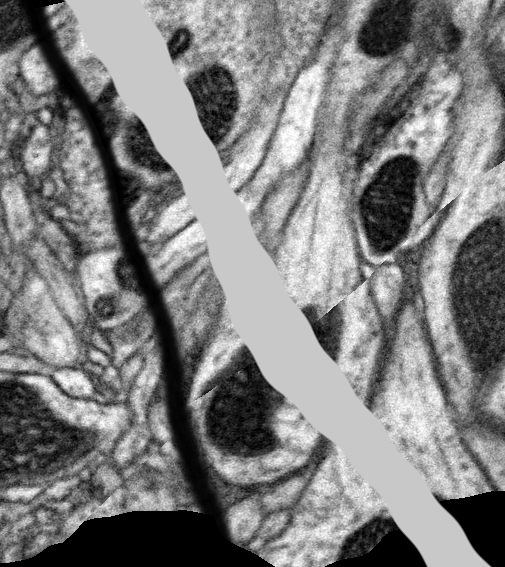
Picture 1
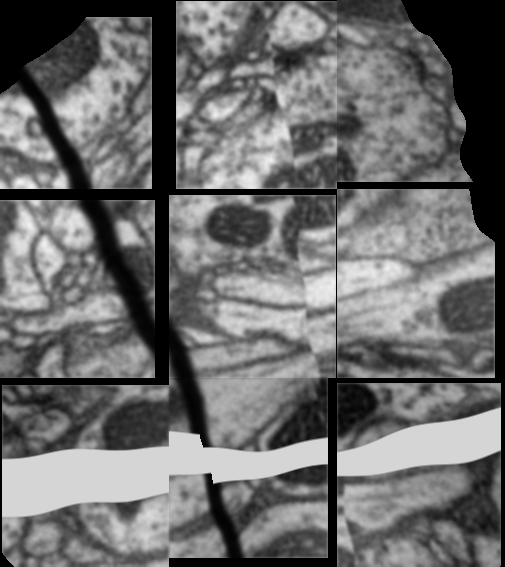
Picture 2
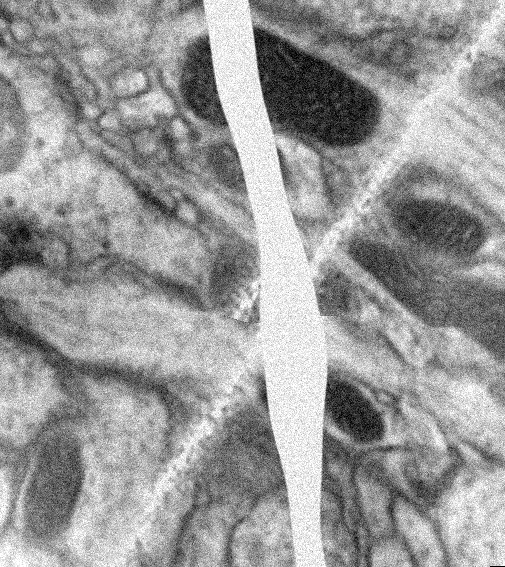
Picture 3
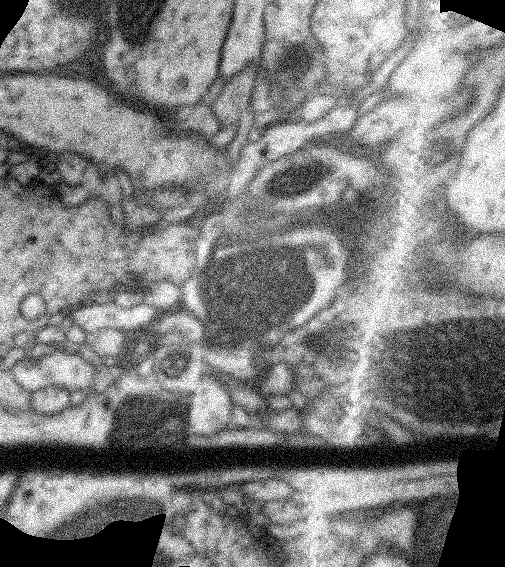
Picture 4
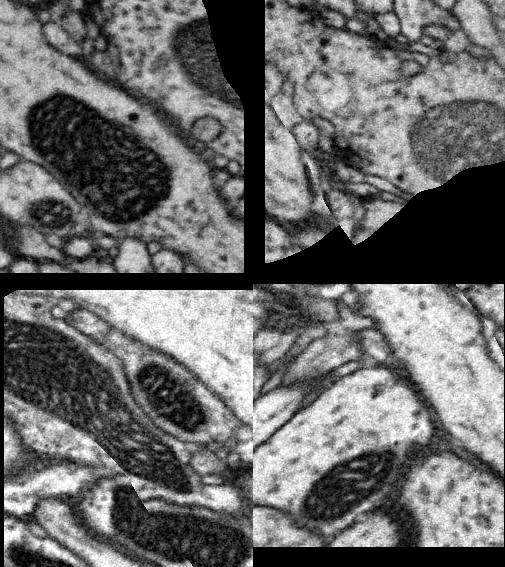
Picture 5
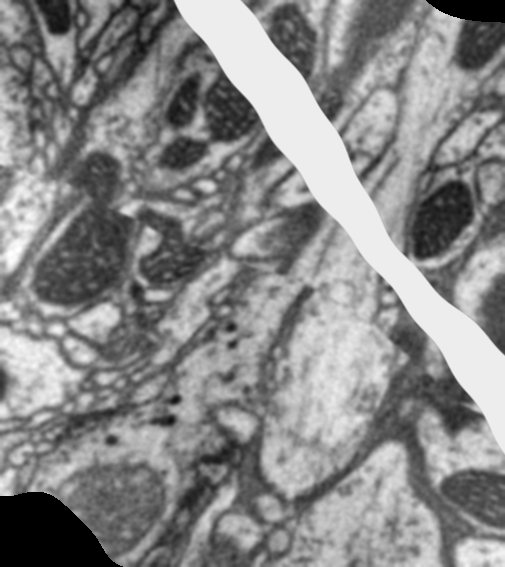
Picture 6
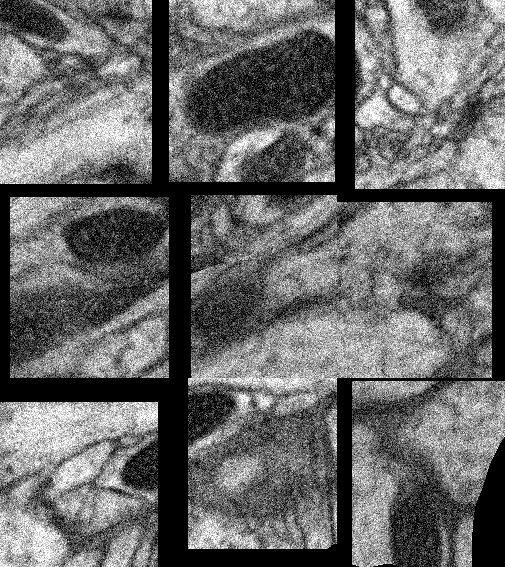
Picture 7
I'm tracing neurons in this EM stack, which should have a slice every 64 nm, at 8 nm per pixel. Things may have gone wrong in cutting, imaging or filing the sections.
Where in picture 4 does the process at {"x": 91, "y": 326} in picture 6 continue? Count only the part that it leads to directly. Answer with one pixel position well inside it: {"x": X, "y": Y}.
{"x": 58, "y": 367}

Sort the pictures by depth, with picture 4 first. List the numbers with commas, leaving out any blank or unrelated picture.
4, 5, 3, 7, 6, 2, 1

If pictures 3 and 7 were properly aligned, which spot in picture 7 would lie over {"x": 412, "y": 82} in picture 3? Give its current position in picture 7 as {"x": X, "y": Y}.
{"x": 141, "y": 65}

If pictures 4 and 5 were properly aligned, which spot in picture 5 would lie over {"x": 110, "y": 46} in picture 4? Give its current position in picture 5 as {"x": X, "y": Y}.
{"x": 417, "y": 454}

